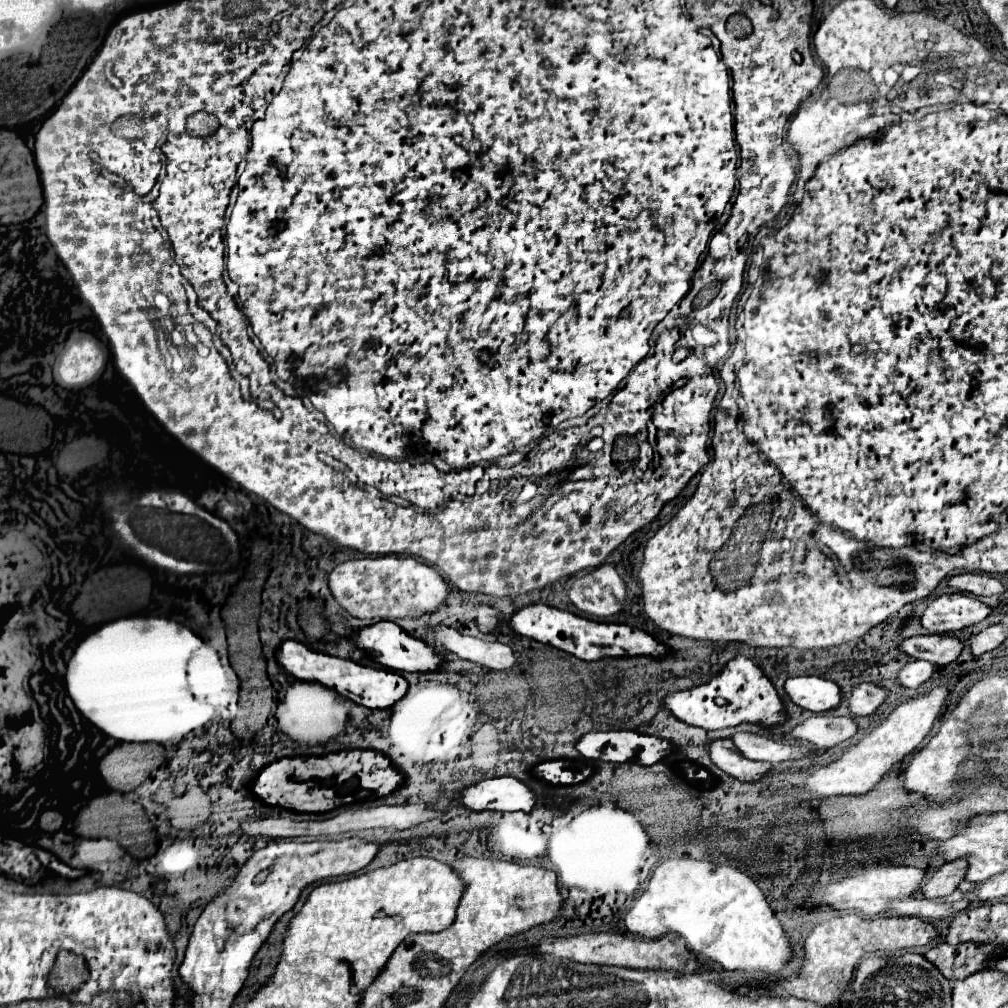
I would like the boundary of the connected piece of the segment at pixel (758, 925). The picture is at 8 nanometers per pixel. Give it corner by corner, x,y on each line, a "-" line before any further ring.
675,858
665,860
649,880
647,890
641,894
637,906
627,912
625,926
629,932
661,938
665,934
679,934
687,950
697,954
703,960
717,962
725,970
743,970
743,972
779,972
793,958
793,950
785,930
775,918
771,906
765,900
765,894
759,886
741,870
729,864
713,864
707,860
691,860
691,858

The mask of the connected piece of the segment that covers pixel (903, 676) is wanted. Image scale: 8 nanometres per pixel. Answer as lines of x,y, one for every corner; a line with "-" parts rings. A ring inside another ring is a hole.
923,660
907,662
903,666
903,670
897,674
897,680
905,688
917,688
917,686
921,686
923,682
927,682
931,678
933,670
935,670
935,666
931,662
923,662

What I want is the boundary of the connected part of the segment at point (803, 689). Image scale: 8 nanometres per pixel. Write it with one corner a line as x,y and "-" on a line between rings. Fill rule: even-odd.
797,676
785,682
789,698
811,712
835,710
841,704
841,688
833,680
819,676

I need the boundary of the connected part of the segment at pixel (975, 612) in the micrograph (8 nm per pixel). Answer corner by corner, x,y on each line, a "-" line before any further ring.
945,594
927,606
921,624
931,634
947,634
985,620
991,608
969,594

